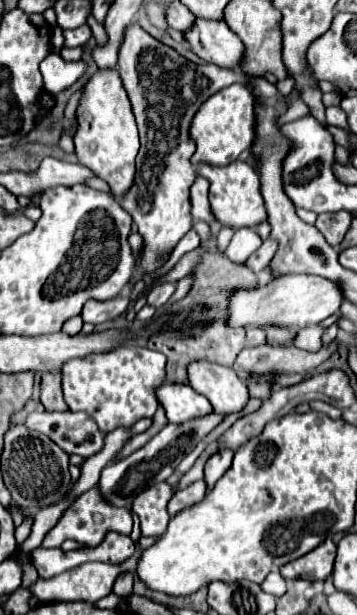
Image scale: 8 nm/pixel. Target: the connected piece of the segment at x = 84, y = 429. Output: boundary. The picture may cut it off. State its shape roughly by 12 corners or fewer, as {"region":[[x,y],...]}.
{"region":[[36,411],[26,427],[88,459],[104,433],[82,411]]}

